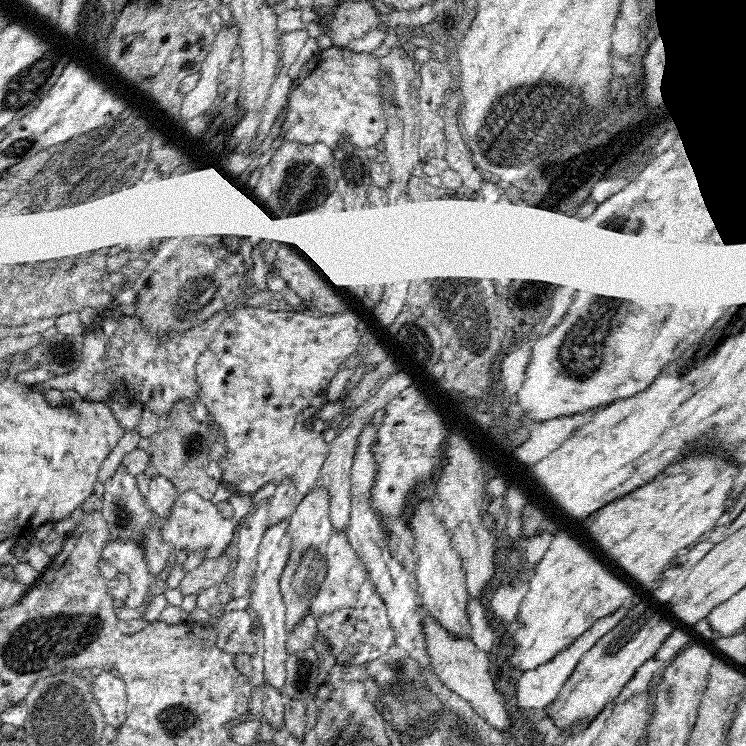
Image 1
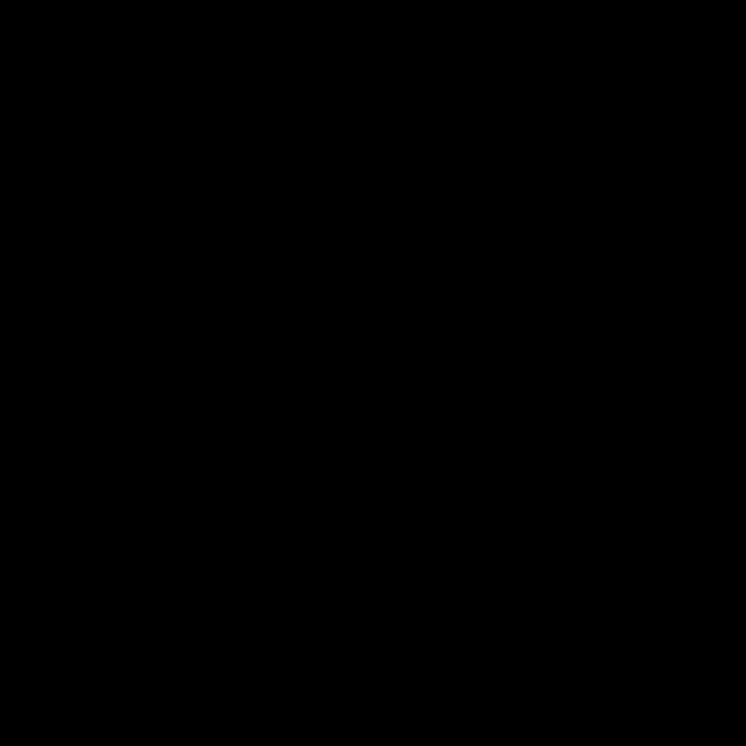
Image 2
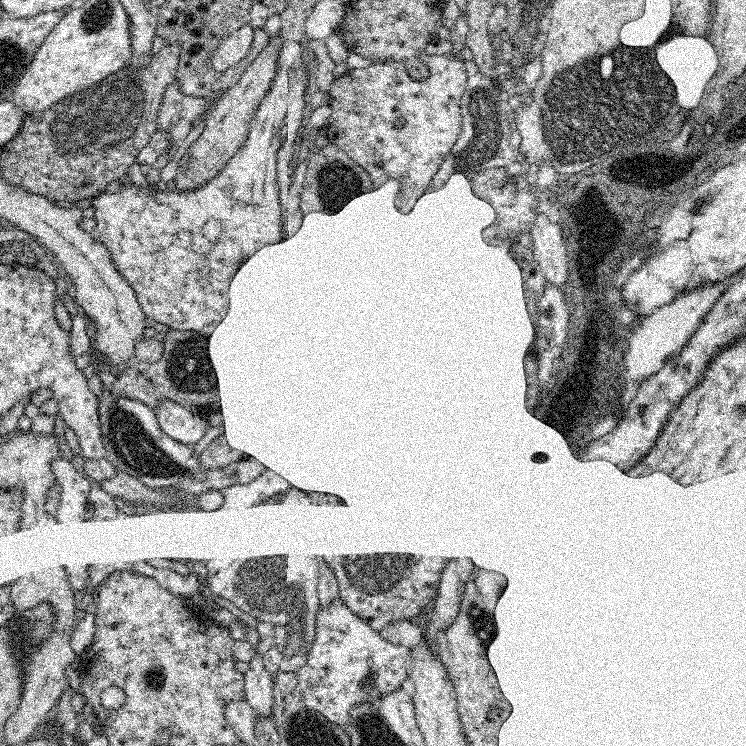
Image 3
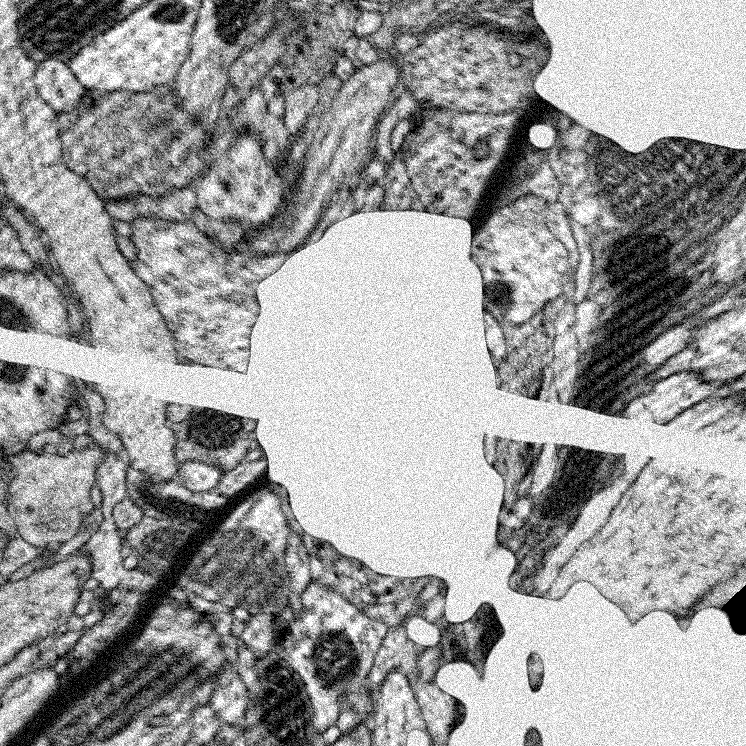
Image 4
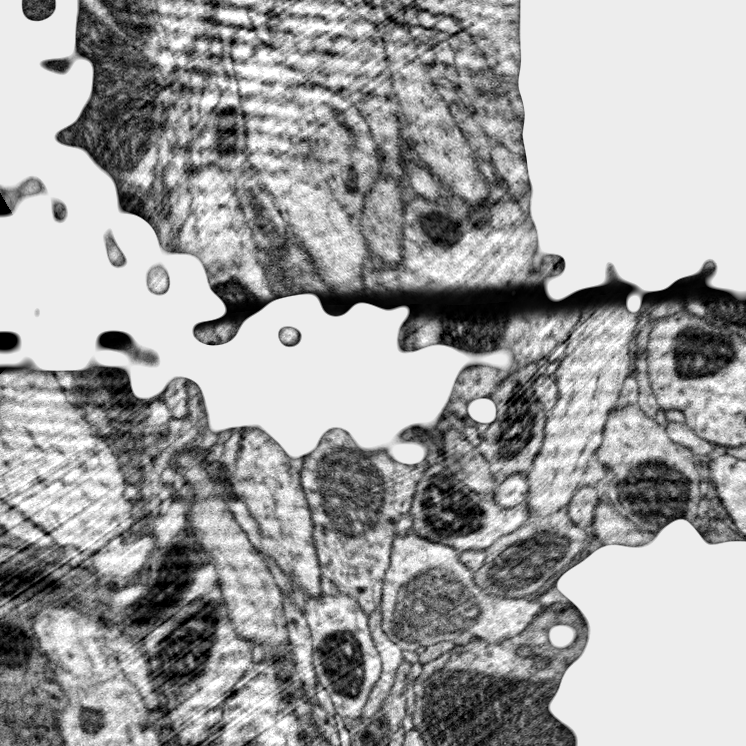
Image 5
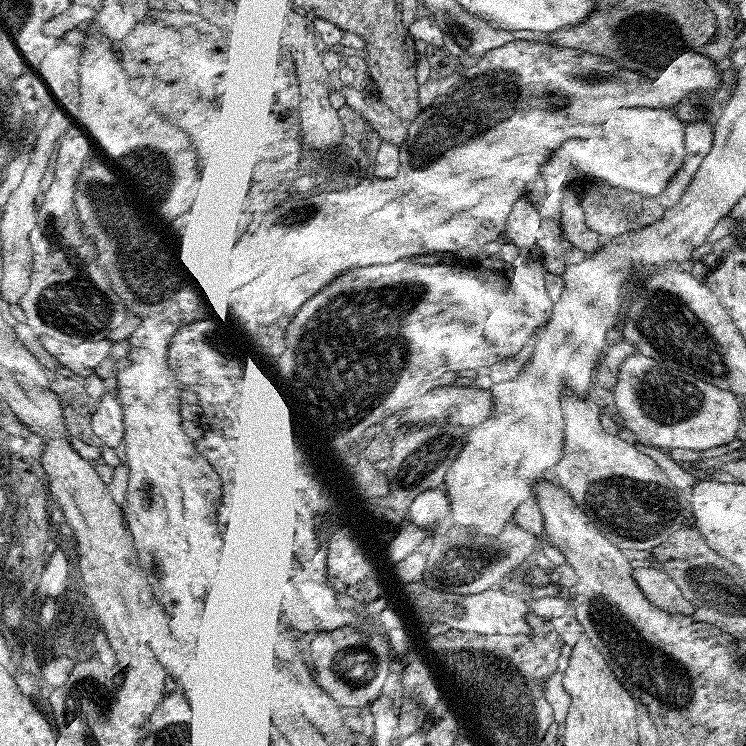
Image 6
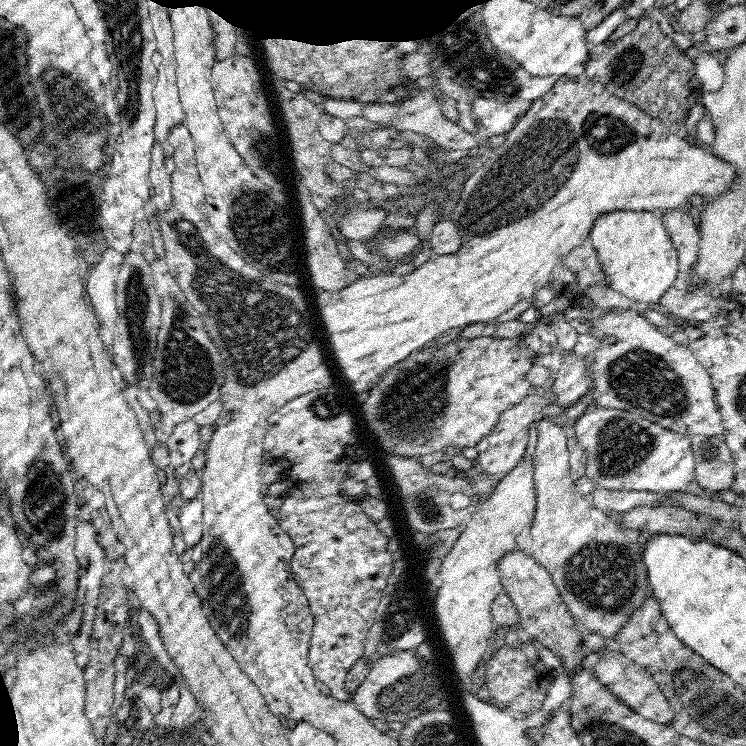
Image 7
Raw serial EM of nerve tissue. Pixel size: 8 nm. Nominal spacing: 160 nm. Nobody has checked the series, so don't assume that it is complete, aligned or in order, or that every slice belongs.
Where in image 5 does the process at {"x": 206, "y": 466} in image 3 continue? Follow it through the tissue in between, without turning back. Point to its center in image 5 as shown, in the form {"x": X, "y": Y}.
{"x": 466, "y": 462}

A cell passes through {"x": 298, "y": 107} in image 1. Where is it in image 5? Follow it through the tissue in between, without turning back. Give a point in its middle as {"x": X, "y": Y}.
{"x": 308, "y": 147}

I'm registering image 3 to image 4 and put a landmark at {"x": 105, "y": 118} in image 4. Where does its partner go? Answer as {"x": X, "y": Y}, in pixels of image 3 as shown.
{"x": 53, "y": 136}

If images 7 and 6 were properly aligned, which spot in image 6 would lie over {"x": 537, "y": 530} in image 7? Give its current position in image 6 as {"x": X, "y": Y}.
{"x": 555, "y": 450}

